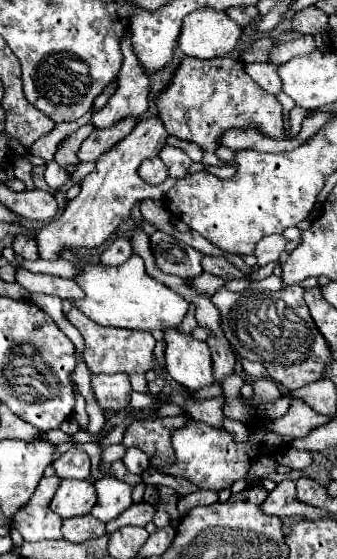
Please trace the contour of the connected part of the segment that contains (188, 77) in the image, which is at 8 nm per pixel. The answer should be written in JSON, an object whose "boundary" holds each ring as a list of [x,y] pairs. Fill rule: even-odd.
{"boundary":[[[185,57],[181,67],[177,69],[171,85],[157,99],[159,117],[169,135],[193,141],[203,149],[205,165],[225,165],[215,155],[215,149],[221,147],[221,137],[225,131],[241,127],[241,129],[257,129],[259,133],[271,139],[293,139],[285,129],[285,115],[279,99],[261,91],[251,77],[245,73],[241,61],[231,57],[217,59],[195,59]]]}

